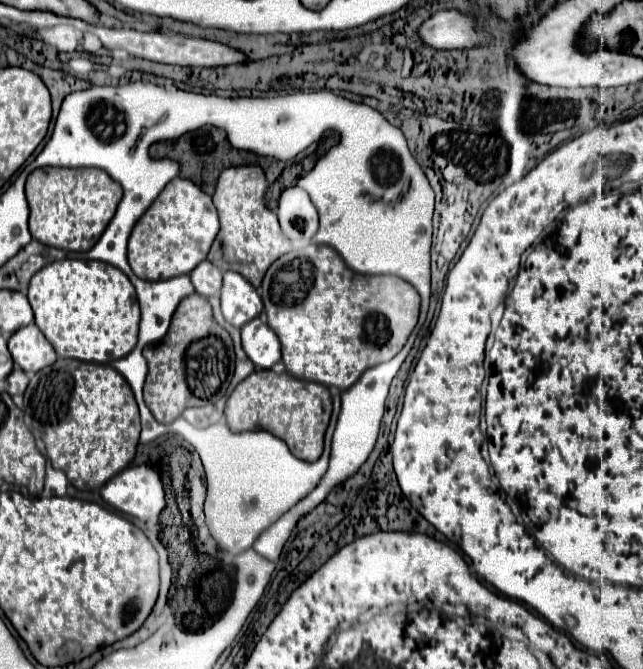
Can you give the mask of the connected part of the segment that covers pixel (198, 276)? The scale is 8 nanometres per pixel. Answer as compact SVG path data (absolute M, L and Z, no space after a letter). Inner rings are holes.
M202 261L200 265L196 265L196 269L190 271L190 279L194 283L196 293L202 297L210 297L210 295L220 293L222 271L216 265L212 265L210 261Z

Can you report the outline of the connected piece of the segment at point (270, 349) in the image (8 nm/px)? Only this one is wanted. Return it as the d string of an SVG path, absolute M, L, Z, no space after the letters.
M258 317L242 327L242 347L258 369L270 369L282 361L281 343L276 333Z

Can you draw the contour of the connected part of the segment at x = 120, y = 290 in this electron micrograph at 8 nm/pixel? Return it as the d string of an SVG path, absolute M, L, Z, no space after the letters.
M92 259L54 261L34 273L28 285L34 323L52 343L58 357L108 363L136 345L140 309L128 277L114 265Z

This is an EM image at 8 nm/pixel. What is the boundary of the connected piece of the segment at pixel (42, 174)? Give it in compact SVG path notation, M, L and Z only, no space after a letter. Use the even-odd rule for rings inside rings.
M34 169L26 179L30 233L36 241L64 251L88 251L100 239L122 199L122 187L100 169Z

